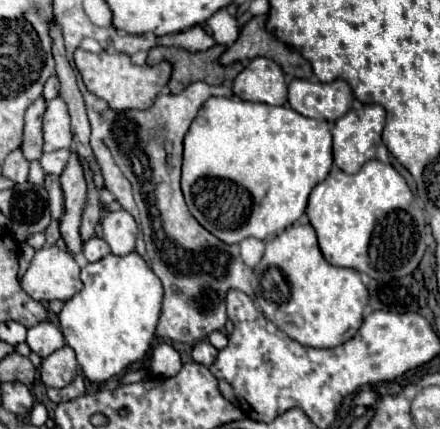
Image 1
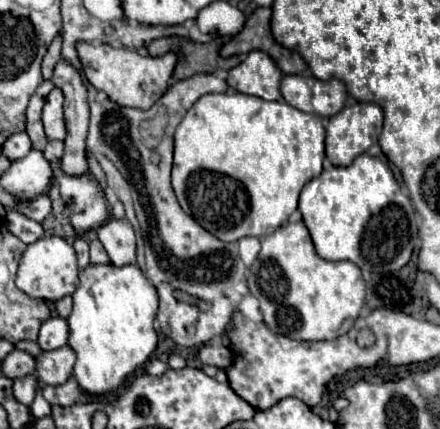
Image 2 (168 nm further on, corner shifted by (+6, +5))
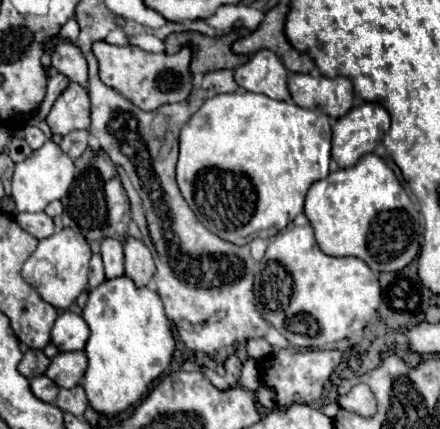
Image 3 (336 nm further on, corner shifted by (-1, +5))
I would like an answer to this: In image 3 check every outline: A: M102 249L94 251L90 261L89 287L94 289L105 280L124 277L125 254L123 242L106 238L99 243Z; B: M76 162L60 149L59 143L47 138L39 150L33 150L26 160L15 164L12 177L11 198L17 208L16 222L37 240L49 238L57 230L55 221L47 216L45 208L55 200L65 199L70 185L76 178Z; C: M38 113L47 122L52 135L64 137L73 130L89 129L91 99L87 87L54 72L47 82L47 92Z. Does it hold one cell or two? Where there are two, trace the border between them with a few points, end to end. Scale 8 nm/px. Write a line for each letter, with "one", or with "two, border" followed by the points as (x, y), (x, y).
A: two, border (97, 252), (100, 254), (106, 279)
B: two, border (44, 211), (22, 211), (17, 213)
C: two, border (70, 82), (57, 96), (48, 110), (45, 119)

